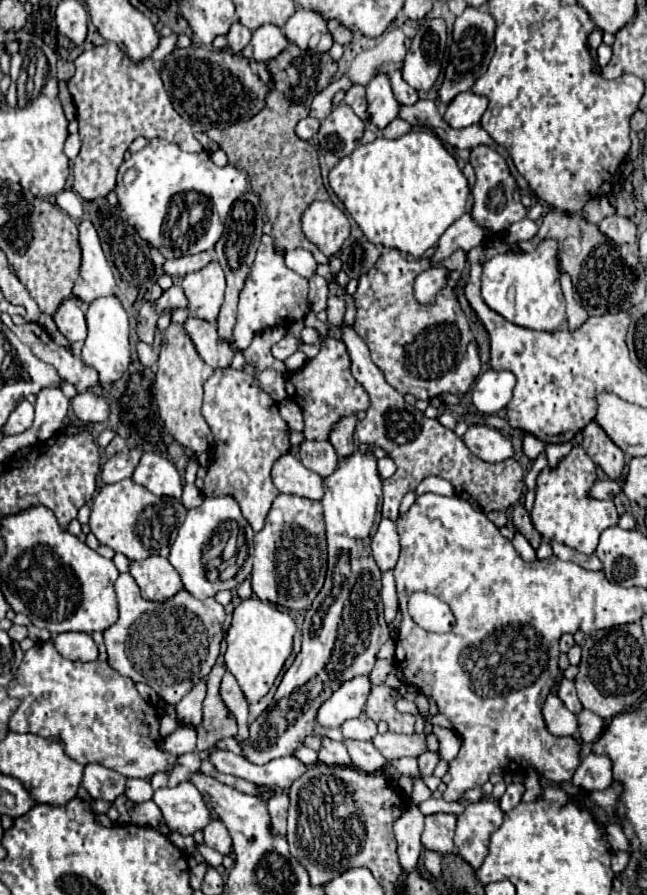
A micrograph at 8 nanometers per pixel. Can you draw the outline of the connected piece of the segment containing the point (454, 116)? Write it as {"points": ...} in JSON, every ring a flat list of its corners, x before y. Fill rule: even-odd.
{"points":[[461,92,449,102,443,118,451,128,467,128,471,124,477,124,485,110,487,110,485,96,477,96,473,92]]}

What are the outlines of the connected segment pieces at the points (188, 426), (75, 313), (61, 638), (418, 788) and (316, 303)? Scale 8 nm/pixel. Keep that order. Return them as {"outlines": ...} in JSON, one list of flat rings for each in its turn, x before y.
{"outlines":[[[171,324,171,326,165,330,165,334,163,334,163,348,161,348,161,354,159,354,157,361,157,373,155,374,153,384,154,397,156,403,159,404,159,416,160,419,163,420,163,424,165,424,165,428,167,428,167,432,169,432,183,448,189,448,189,450,193,450,195,454,201,454,201,452,205,452,207,448,213,446,211,430,209,430,205,418,201,416,203,384,205,384,205,380,207,380,211,374,213,374,213,368,207,366,207,364,199,358,197,350,195,350,191,338,187,338,187,332,183,330,183,326,181,326,181,324]],[[65,300,59,310,55,312,55,324,59,328,59,332,69,340,69,342,77,342,77,340,85,340,87,336,87,326,85,326,85,314,83,310,75,304,75,300]],[[63,632,63,634,55,634,51,638,53,646,57,648,57,652,67,658,67,660,81,660,81,662,91,662,97,660,99,656,99,648,93,642,91,634,85,632]],[[415,780,415,788,413,788,413,802,419,804,423,800,429,800,431,798,431,790,421,782,421,780]],[[313,276,309,278,309,302,311,302,311,310,319,312,327,308,327,282,321,276]]]}

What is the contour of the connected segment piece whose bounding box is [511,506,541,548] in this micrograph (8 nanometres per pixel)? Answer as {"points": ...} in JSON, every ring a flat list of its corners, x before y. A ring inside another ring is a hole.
{"points":[[515,506,513,514,511,514,511,520,513,520,517,532,521,532,521,534,529,540,529,544,531,544,533,548,539,548,539,544,541,544,541,534,533,528,533,524,531,524,531,520,529,520,529,514,525,512,523,506]]}

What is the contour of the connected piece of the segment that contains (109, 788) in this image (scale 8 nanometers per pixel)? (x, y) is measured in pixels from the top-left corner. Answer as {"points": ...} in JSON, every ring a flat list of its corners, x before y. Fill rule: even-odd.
{"points":[[97,762,87,764,83,772,83,786,95,800,115,800,125,792,127,778]]}

